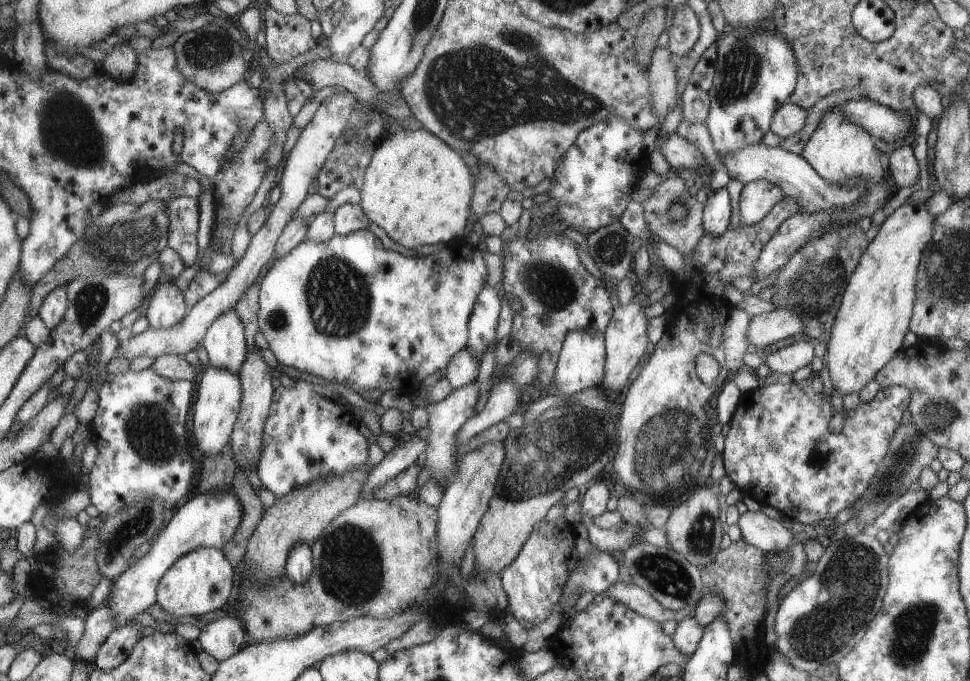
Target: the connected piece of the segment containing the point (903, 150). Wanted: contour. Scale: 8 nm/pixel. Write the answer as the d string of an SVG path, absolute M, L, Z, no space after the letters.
M910 143L902 145L890 154L888 171L895 189L915 183L918 178L918 168Z

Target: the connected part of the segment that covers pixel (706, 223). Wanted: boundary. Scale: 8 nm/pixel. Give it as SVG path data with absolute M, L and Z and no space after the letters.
M719 187L708 193L702 204L702 225L704 232L714 237L723 234L728 228L731 206L726 187Z

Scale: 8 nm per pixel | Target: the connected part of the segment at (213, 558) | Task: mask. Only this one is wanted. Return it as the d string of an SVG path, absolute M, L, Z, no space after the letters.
M199 547L179 557L159 579L156 586L156 603L169 614L178 616L203 616L221 608L233 586L233 568L219 549Z

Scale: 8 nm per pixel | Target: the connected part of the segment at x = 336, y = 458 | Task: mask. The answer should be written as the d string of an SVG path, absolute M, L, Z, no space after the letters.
M295 381L295 386L274 389L270 402L265 428L262 430L262 452L256 462L256 474L260 484L279 498L295 487L309 484L321 477L335 476L351 467L365 465L367 462L367 440L357 430L358 422L349 405L320 396L311 390L308 382Z

